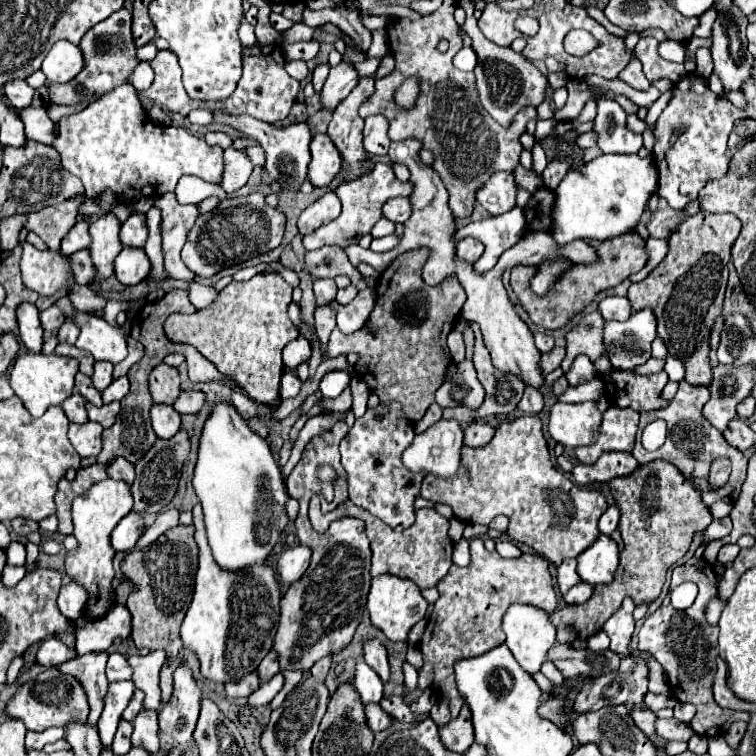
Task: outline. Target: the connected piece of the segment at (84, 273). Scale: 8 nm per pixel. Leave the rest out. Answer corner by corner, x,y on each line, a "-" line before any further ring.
88,249
72,255
70,259
72,259
72,275
76,277
76,283
78,285
88,285
90,279
94,277
94,267
92,267

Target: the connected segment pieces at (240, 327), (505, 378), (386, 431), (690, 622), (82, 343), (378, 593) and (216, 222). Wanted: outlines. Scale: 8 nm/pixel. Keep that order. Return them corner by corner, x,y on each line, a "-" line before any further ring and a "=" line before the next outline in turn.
258,273
250,281
232,281
226,285
206,309
192,315
170,315
164,321
164,333
174,343
196,347
220,373
232,377
250,399
278,409
282,349
300,335
286,313
290,301
292,287
280,277
280,273
=
474,327
474,357
472,357
472,363
474,363
474,369
478,373
478,381
482,383
484,391
486,391
486,397
484,397
484,403
480,405
480,409
476,411
470,411
470,409
460,409
460,407
450,407
450,409
444,409
444,419
456,419
460,425
468,425
470,421
478,421
478,419
484,419
484,417
490,417
490,415
508,415
516,409
518,401
522,399
522,391
524,391
524,381
520,381
520,377
512,375
512,373
500,373
492,361
490,361
490,355
488,355
488,349
484,347
482,343
482,337
480,337
480,331
=
378,403
378,407
366,409
340,441
342,467
348,473
348,499
394,531
404,531
414,523
414,501
420,497
420,485
426,477
426,473
408,473
402,465
402,453
412,439
414,427
404,417
400,403
=
690,559
684,565
674,567
672,571
672,583
670,589
684,581
694,581
698,585
698,597
694,605
686,611
676,611
670,605
670,595
662,601
662,605
644,619
644,625
638,631
638,649
648,649
656,661
664,667
668,685
672,689
672,695
680,703
692,703
696,707
696,715
692,719
692,729
702,735
702,737
718,737
724,735
726,729
734,721
748,721
750,713
744,711
732,711
732,709
722,709
712,701
712,679
716,673
716,657
718,657
718,627
710,625
704,619
704,607
716,593
716,575
710,563
704,559
=
62,297
54,304
64,311
66,317
72,317
78,323
78,349
88,351
96,361
110,361
114,365
126,359
126,337
130,335
128,323
124,323
122,327
112,327
100,317
88,315
84,311
74,311
68,297
=
380,575
380,577
372,579
366,609
370,613
372,625
378,627
390,641
408,641
410,629
420,619
424,619
428,603
422,597
422,593
420,593
420,589
418,589
416,583
412,583
408,579
394,577
394,575
=
252,193
246,197
222,199
218,207
196,219
196,225
188,233
188,241
182,249
186,267
198,277
212,277
218,271
244,263
256,255
276,249
284,235
284,213
266,205
264,193

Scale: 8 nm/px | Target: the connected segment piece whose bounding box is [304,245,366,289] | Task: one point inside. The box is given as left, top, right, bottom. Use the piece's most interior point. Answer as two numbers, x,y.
328,261

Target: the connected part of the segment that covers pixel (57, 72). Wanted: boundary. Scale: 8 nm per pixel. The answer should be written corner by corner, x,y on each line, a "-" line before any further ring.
56,41
42,63
42,73
52,83
68,83
82,69
84,69
82,51
78,45
72,45
68,41

